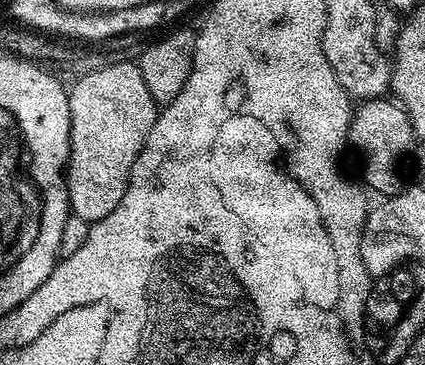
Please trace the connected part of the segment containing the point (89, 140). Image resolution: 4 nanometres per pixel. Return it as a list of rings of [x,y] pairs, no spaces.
[[[112,60],[109,67],[101,67],[101,71],[84,73],[74,84],[75,86],[70,86],[67,95],[69,99],[69,119],[71,120],[71,156],[65,170],[67,175],[67,204],[70,212],[74,214],[74,216],[90,222],[100,221],[101,219],[105,219],[105,215],[109,215],[113,211],[113,207],[117,207],[117,203],[121,203],[121,199],[125,195],[127,185],[131,182],[131,169],[135,165],[137,158],[139,158],[139,153],[143,149],[145,139],[149,135],[149,131],[155,122],[157,116],[157,102],[153,99],[153,95],[149,95],[149,87],[145,87],[145,79],[141,75],[138,64],[136,64],[134,60]]]

